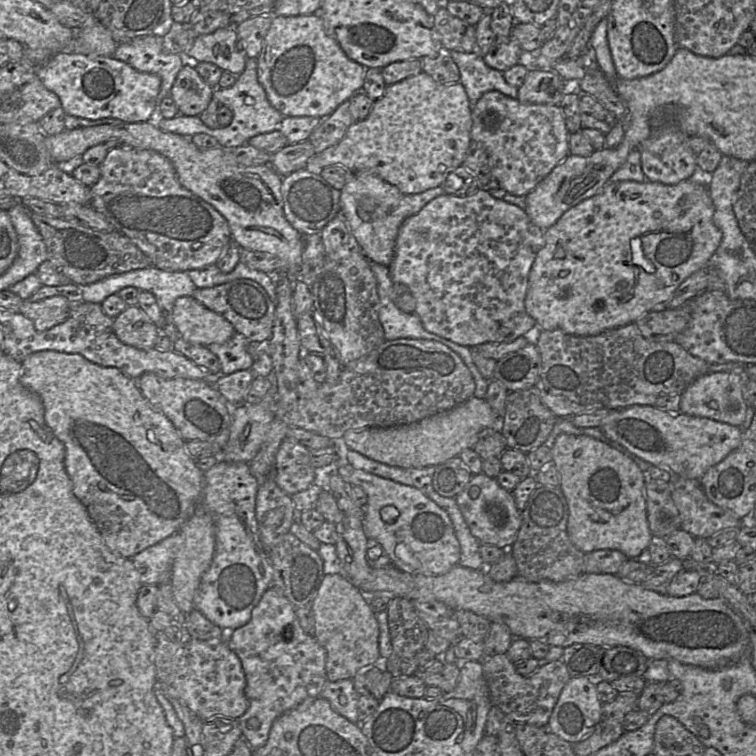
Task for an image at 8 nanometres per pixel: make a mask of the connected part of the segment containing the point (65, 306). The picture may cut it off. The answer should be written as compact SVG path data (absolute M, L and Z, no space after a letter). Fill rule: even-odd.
M52 296L40 301L23 300L20 313L31 319L38 331L62 323L69 315L72 303L64 296Z

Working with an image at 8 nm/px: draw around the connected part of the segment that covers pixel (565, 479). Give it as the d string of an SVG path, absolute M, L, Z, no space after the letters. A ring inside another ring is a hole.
M559 434L551 446L552 464L560 476L560 489L569 507L567 533L572 544L583 553L618 550L636 559L648 548L652 534L647 521L645 484L647 475L622 452L588 435Z

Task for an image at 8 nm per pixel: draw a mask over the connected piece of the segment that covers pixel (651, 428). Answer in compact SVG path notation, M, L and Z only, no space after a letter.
M632 405L613 412L599 427L605 436L650 463L666 468L674 477L700 478L741 443L741 427L706 417L666 412L657 406Z

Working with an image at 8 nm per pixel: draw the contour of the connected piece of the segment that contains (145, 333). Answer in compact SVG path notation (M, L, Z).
M129 286L117 293L127 307L113 319L113 330L124 344L148 350L155 347L160 330L137 305L138 292L138 289Z

